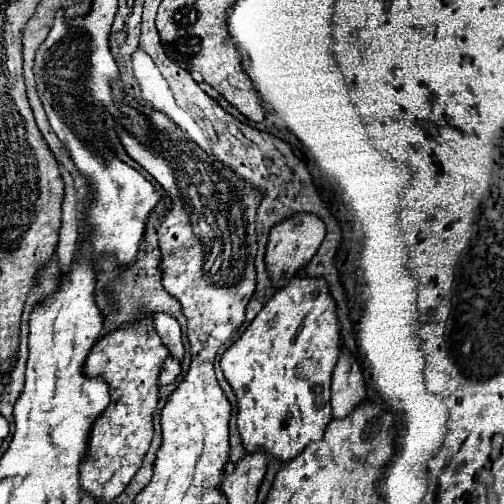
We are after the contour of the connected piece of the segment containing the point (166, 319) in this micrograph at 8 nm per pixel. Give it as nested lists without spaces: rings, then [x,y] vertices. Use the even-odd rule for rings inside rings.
[[[154,314],[154,328],[158,336],[164,340],[164,346],[170,350],[170,354],[176,354],[176,358],[182,360],[184,346],[182,346],[182,332],[176,318],[170,314]]]

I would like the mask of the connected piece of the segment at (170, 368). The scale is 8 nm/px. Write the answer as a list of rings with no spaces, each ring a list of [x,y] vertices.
[[[168,356],[162,362],[162,370],[160,370],[160,386],[166,386],[170,382],[174,382],[174,378],[180,374],[180,362],[174,356]]]

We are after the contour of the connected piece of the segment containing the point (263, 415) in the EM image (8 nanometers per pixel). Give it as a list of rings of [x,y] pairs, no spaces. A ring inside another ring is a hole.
[[[296,278],[278,290],[258,312],[246,332],[220,358],[224,378],[232,386],[238,400],[238,432],[246,452],[264,450],[280,462],[296,458],[310,442],[322,440],[332,420],[330,380],[340,356],[340,326],[336,304],[328,292],[328,284],[320,278]]]

